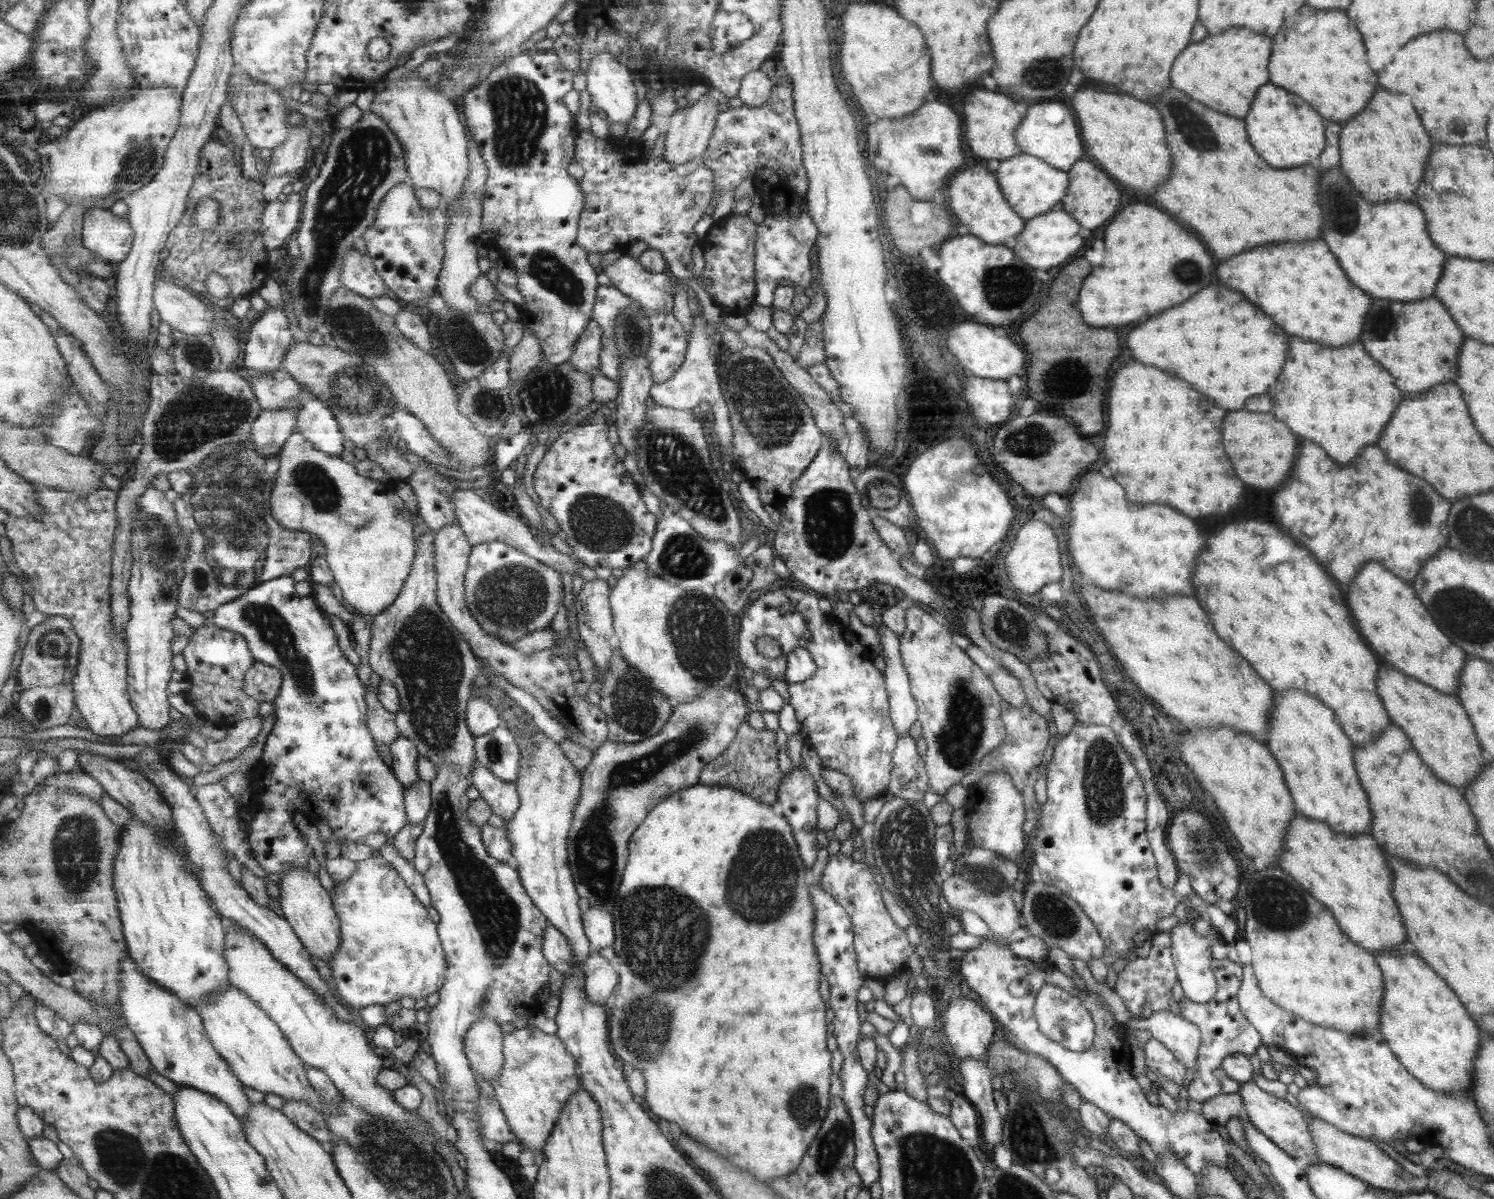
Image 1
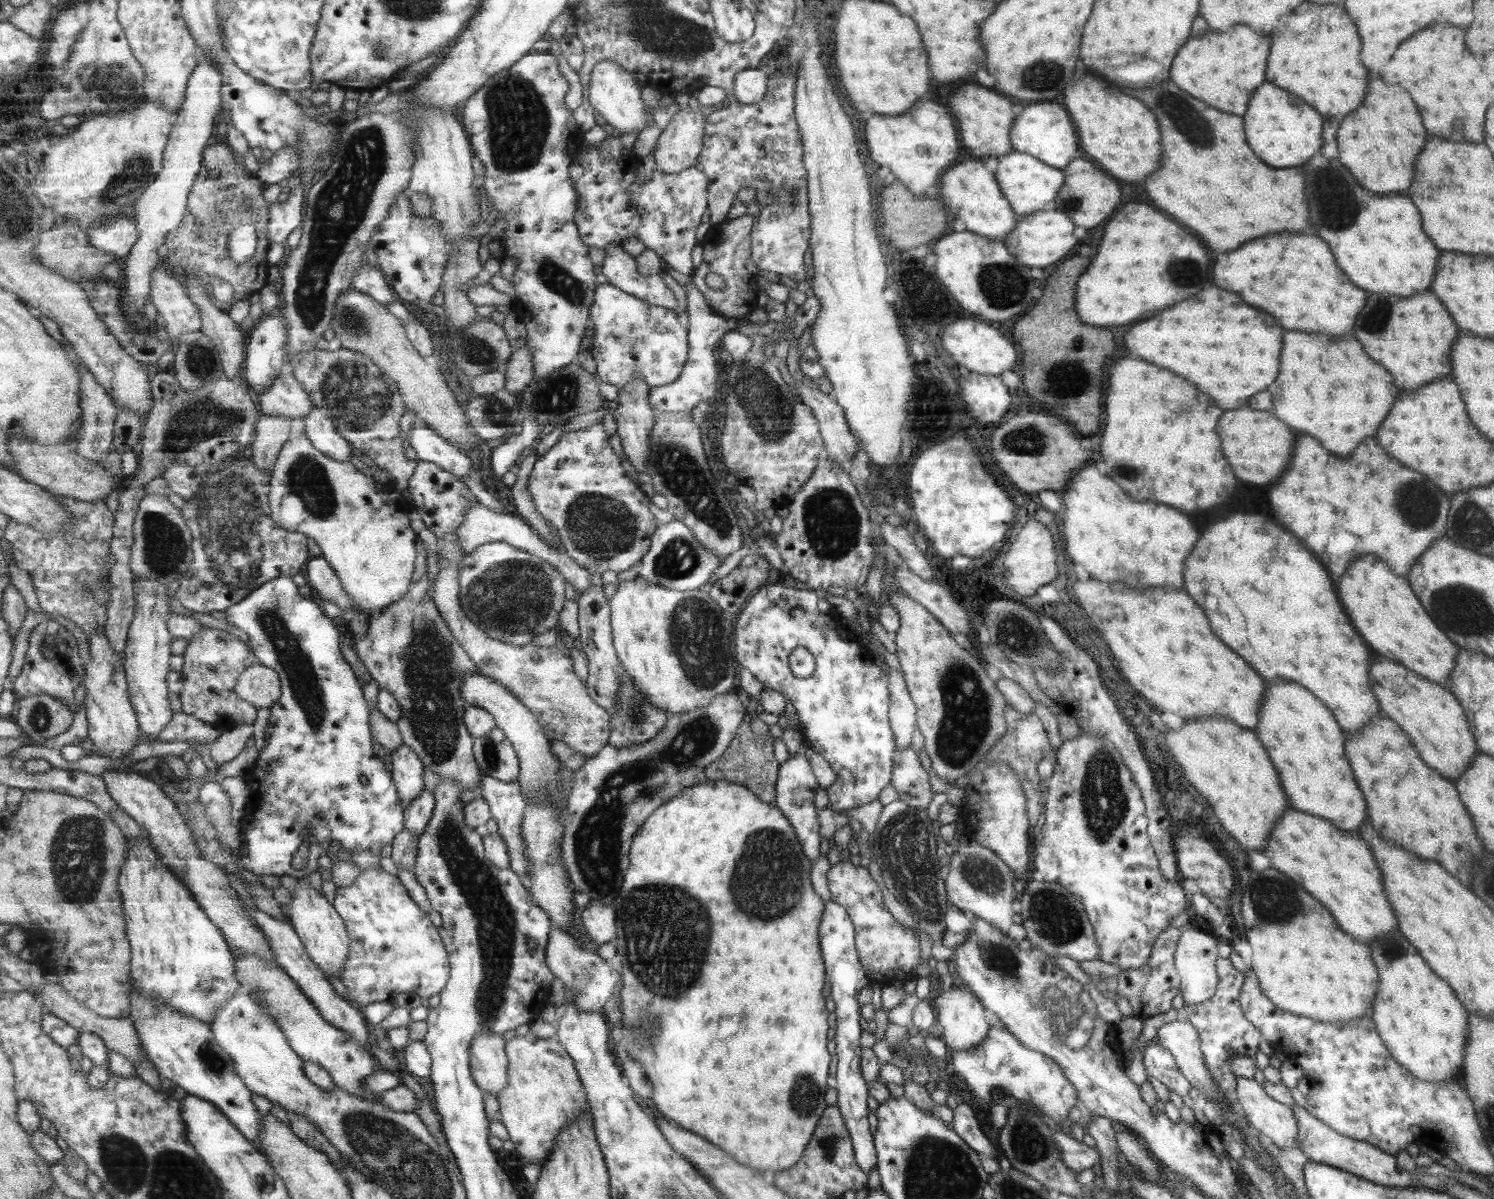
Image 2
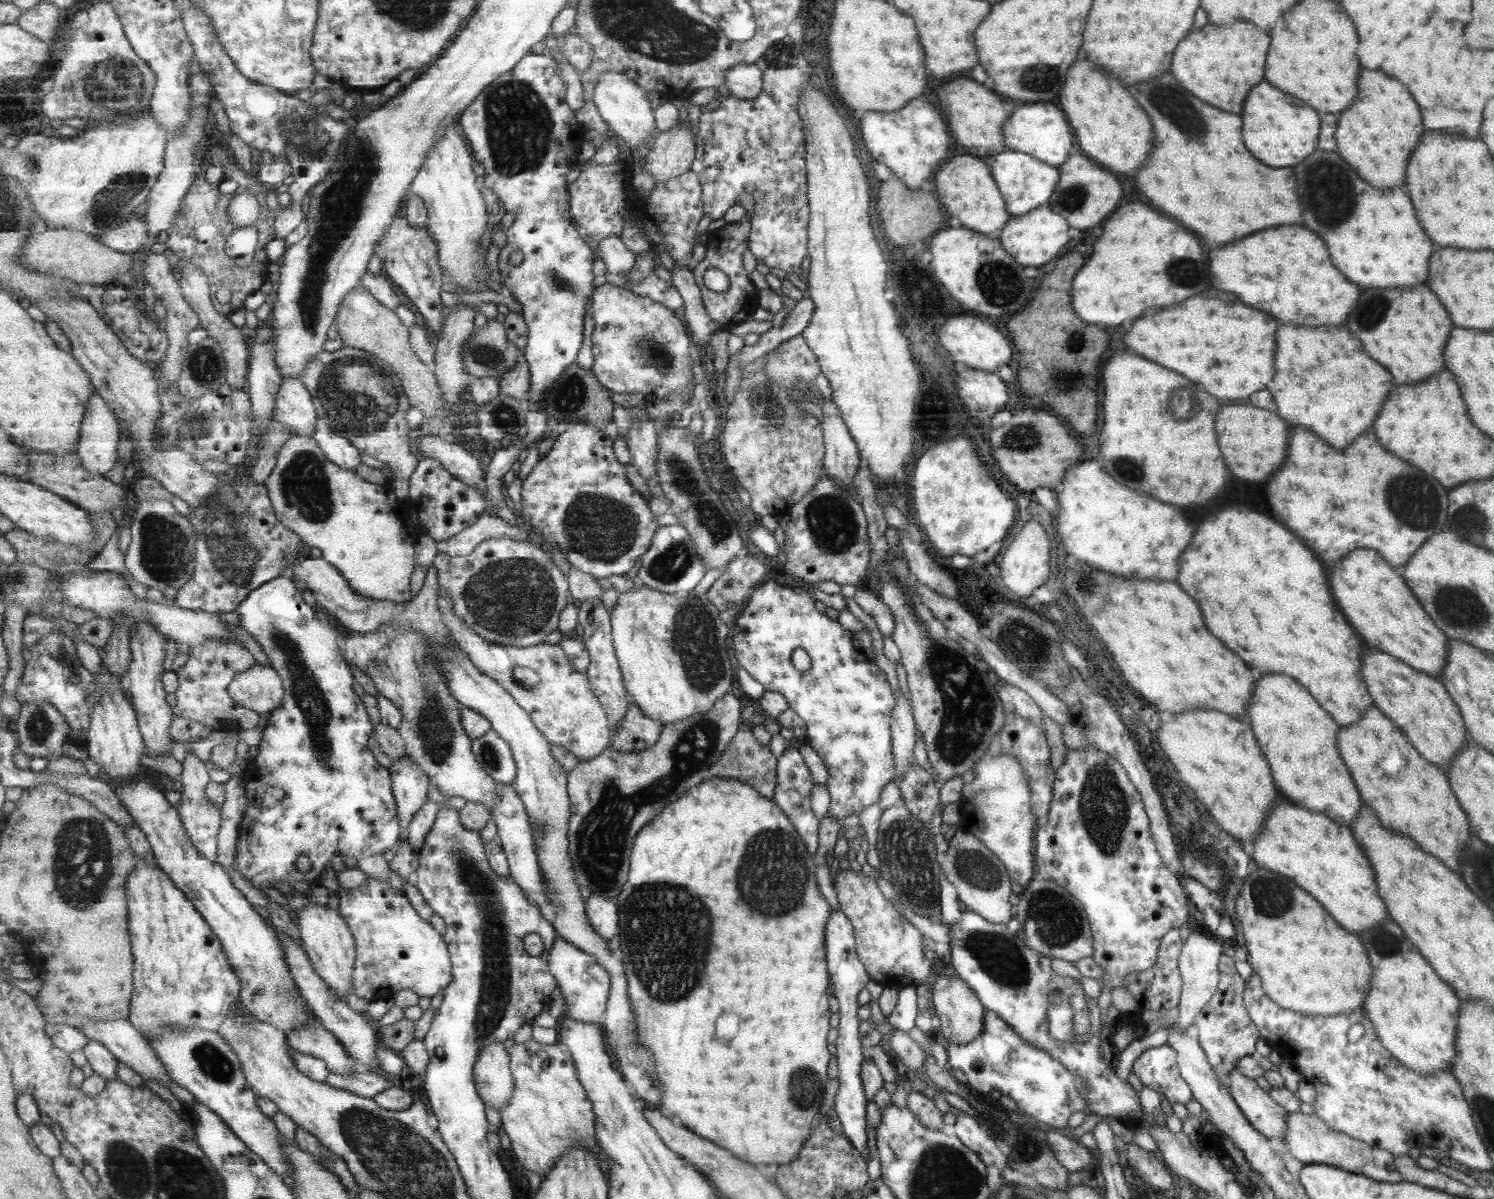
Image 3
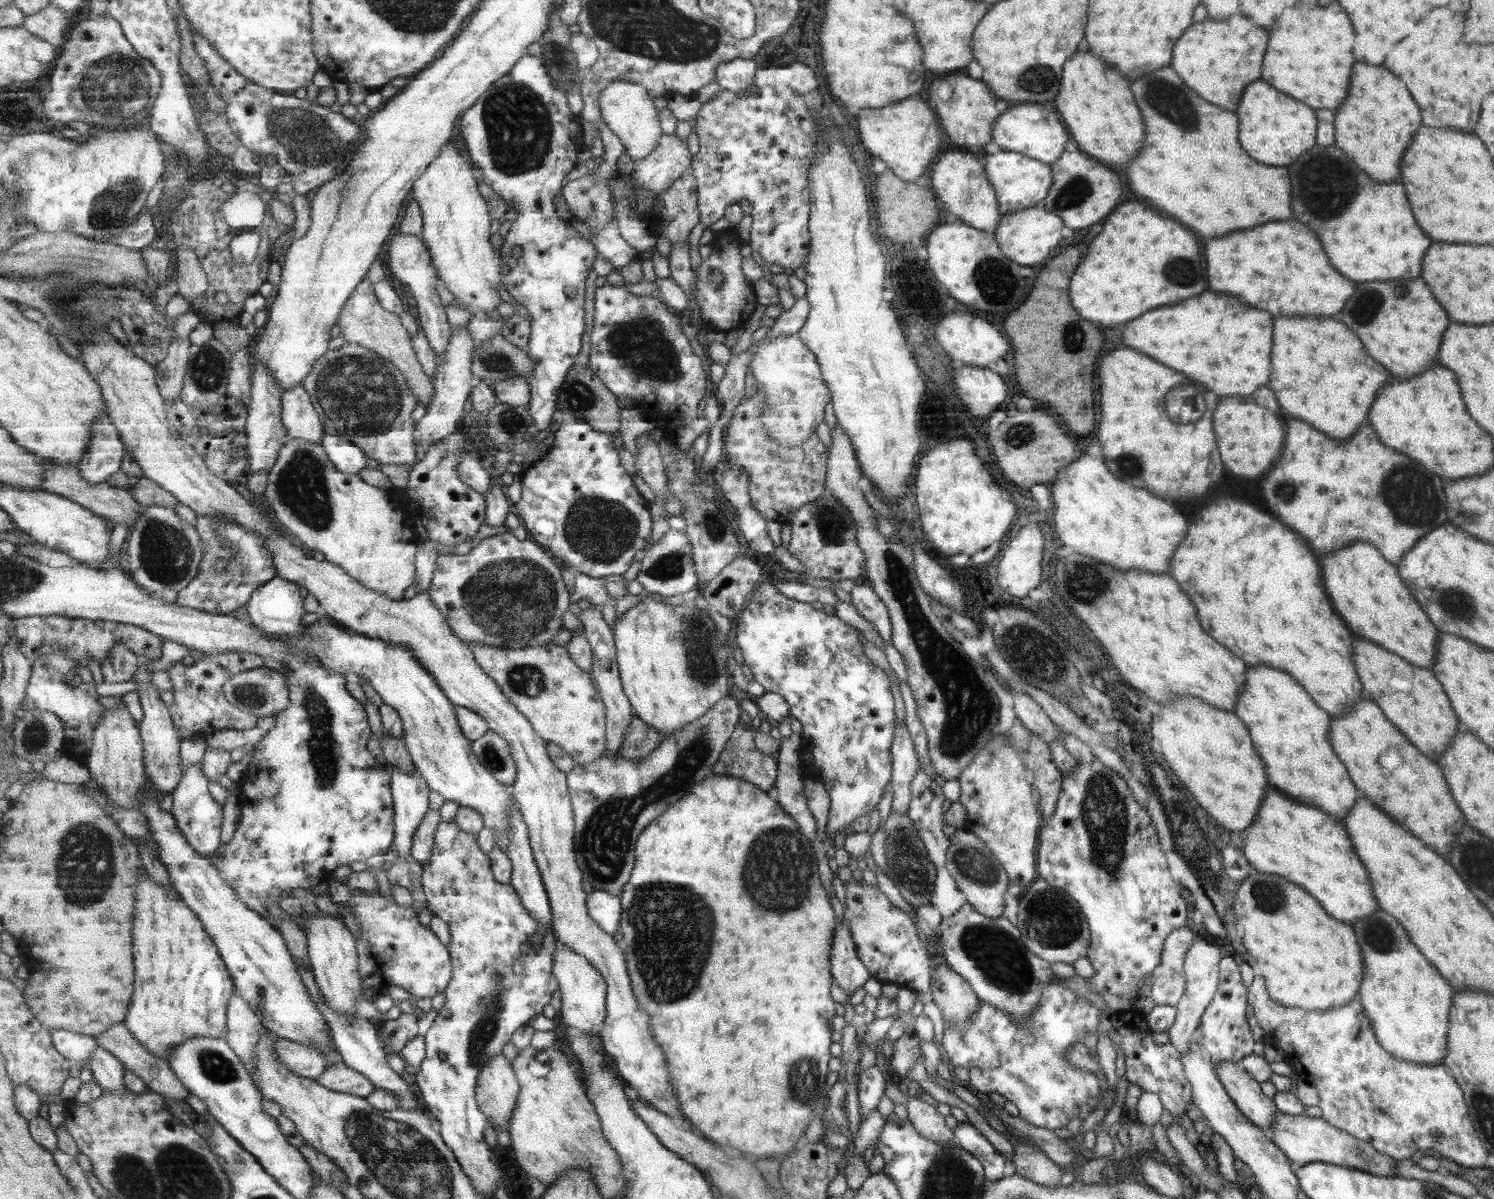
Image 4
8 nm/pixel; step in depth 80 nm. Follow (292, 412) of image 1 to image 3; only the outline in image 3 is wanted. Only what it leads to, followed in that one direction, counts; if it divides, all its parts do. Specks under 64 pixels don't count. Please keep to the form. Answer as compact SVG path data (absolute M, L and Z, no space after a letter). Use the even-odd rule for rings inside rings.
M273 420L273 423L269 425L269 435L261 443L261 455L251 468L251 474L257 481L257 485L266 485L269 481L278 461L279 450L292 437L291 431L287 430L283 423Z

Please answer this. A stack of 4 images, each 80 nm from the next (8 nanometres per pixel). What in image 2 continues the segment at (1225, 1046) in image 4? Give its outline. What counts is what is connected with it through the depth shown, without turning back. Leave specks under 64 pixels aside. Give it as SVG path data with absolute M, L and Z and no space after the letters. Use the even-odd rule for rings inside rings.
M1218 958L1215 968L1218 983L1214 995L1201 1004L1191 1006L1183 1004L1182 1018L1192 1022L1199 1033L1200 1051L1204 1056L1203 1064L1206 1064L1210 1075L1226 1093L1231 1093L1235 1088L1236 1080L1230 1067L1230 1060L1234 1056L1254 1058L1254 1054L1258 1050L1260 1033L1244 1017L1239 1006L1239 993L1244 974L1235 970L1230 960L1225 958Z

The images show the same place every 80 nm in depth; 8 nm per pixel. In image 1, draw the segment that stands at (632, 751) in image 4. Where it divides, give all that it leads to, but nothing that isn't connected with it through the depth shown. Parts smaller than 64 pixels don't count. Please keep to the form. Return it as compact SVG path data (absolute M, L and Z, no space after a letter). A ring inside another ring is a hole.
M619 653L608 672L598 674L604 682L601 708L608 716L609 738L617 743L640 743L664 730L670 721L673 707L669 697L652 687L650 680Z

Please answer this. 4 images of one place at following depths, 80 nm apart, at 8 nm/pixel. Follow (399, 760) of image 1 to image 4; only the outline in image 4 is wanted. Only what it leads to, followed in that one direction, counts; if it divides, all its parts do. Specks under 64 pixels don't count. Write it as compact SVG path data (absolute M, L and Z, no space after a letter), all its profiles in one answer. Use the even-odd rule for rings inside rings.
M395 767L392 773L392 793L394 796L394 809L396 828L393 846L401 858L412 856L416 830L429 808L428 782L421 774L405 774Z

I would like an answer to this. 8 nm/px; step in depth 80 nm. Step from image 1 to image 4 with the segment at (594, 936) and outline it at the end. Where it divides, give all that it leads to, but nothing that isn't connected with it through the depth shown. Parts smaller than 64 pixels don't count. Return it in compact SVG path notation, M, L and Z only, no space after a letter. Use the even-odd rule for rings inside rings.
M605 890L591 892L588 896L590 916L607 932L614 935L621 928L622 904L621 896L615 896Z

